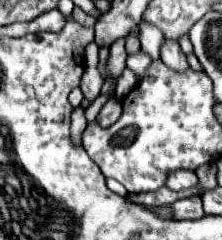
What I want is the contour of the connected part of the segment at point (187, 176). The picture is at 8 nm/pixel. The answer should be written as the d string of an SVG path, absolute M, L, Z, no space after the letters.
M177 169L177 171L167 173L165 187L169 187L171 191L181 191L181 189L193 187L195 183L197 183L197 175L195 175L193 171L187 171L187 169Z

